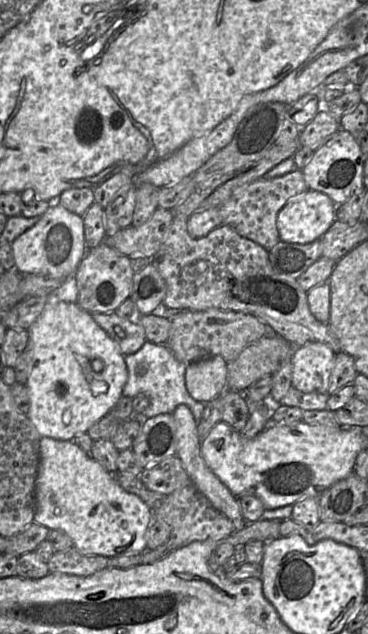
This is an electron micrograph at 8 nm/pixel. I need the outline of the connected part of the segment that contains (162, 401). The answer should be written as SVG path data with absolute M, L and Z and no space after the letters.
M146 340L144 345L135 353L124 355L128 369L128 380L122 395L134 398L138 394L145 394L149 405L143 412L143 418L151 418L159 414L173 413L179 405L186 405L193 413L196 423L200 422L207 403L193 399L185 385L185 364L173 355L166 344L157 344Z

